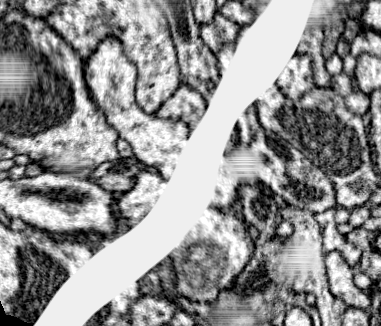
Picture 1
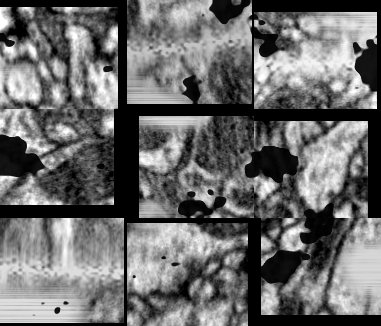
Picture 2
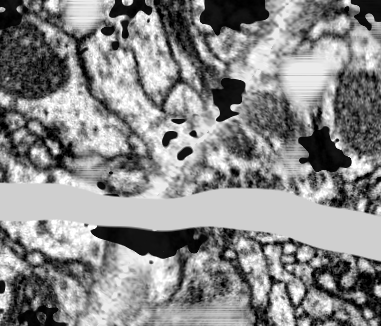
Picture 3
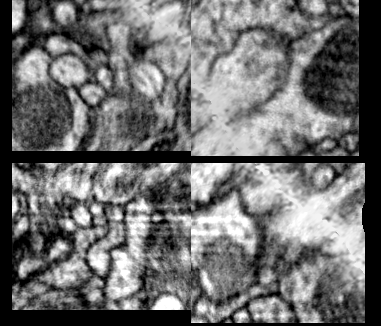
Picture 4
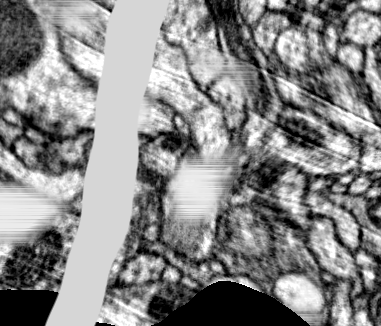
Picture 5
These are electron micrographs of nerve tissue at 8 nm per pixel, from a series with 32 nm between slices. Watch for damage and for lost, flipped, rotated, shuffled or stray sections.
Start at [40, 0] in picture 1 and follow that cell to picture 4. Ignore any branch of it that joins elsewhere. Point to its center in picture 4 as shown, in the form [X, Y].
[312, 2]

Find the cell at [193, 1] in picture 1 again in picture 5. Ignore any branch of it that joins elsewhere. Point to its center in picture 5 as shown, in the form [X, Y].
[251, 4]

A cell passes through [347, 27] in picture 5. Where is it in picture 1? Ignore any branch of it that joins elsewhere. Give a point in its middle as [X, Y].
[371, 71]

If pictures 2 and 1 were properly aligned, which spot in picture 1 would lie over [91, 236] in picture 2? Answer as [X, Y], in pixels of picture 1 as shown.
[209, 257]

